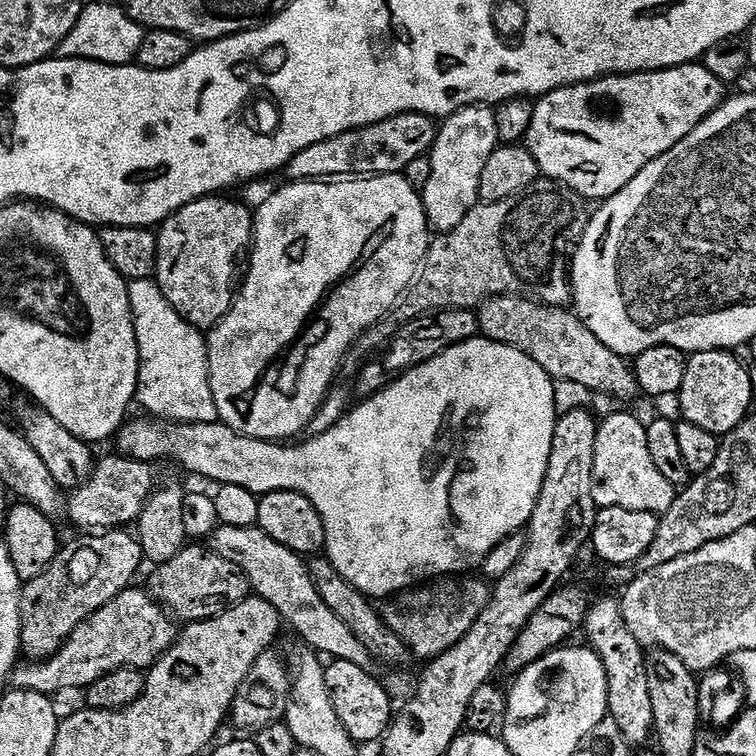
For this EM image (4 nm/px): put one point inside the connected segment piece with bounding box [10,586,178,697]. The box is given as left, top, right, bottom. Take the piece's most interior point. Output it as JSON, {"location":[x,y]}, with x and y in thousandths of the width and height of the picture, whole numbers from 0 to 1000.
{"location":[175,835]}

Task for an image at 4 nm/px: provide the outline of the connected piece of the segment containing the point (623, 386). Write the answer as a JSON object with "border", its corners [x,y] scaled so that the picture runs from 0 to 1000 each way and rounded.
{"border":[[[688,389],[652,392],[634,403],[632,434],[644,448],[680,458],[706,474],[731,504],[753,503],[767,513],[779,513],[779,520],[800,519],[816,532],[848,522],[837,483],[812,463],[796,458],[761,411],[728,407]]]}

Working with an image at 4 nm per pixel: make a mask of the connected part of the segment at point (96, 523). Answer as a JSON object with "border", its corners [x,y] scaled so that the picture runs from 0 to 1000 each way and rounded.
{"border":[[[163,601],[143,603],[126,610],[122,628],[108,640],[94,647],[87,661],[87,683],[97,688],[106,701],[159,701],[169,692],[184,689],[185,677],[204,649],[200,612],[176,608]]]}

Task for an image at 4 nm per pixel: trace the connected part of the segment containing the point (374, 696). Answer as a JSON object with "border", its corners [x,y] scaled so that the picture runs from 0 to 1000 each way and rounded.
{"border":[[[439,873],[429,886],[431,913],[437,913],[437,929],[442,929],[442,944],[447,944],[447,955],[458,960],[458,971],[476,987],[496,979],[497,983],[507,980],[508,970],[521,951],[521,927],[512,909],[504,901],[501,905],[489,890],[487,884],[468,881],[468,876],[456,873]]]}

